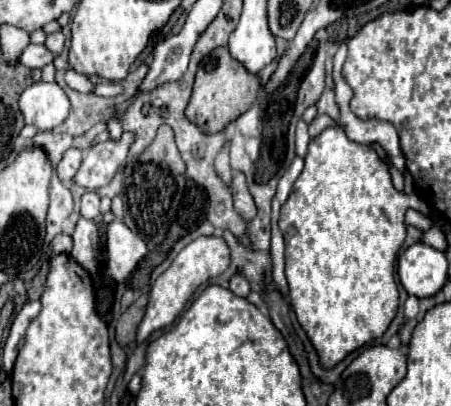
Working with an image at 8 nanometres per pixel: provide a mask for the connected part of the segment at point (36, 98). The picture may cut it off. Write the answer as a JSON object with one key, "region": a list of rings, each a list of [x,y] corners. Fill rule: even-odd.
{"region":[[[39,81],[21,93],[19,109],[25,117],[25,123],[35,125],[37,131],[51,131],[67,119],[69,99],[55,81]]]}

